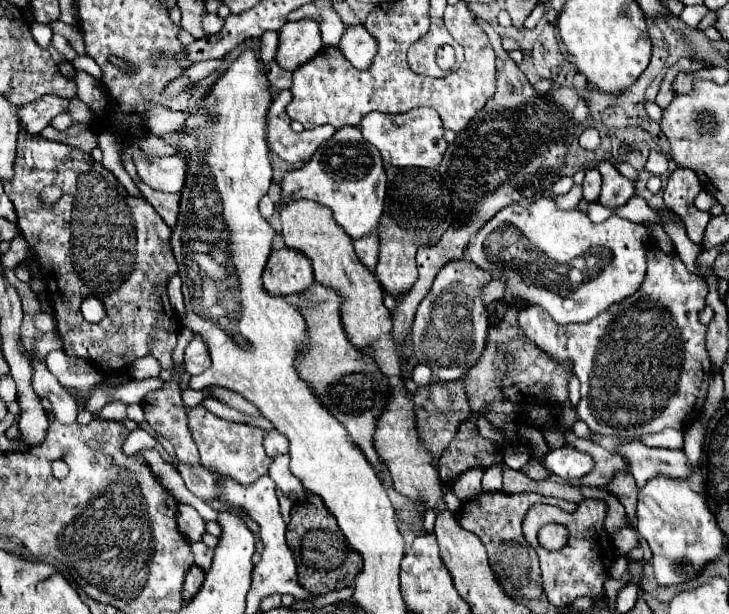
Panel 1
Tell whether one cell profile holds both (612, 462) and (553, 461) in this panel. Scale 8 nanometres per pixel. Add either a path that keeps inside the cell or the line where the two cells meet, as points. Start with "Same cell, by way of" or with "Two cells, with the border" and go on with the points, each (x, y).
Two cells, with the border (566, 445), (592, 456), (594, 468), (591, 470), (591, 473), (583, 477), (579, 484)

